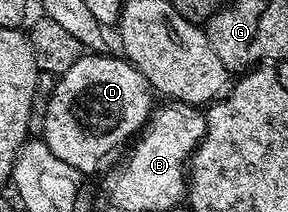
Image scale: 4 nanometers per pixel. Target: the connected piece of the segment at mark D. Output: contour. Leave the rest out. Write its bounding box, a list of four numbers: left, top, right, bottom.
[42,52,154,175]

